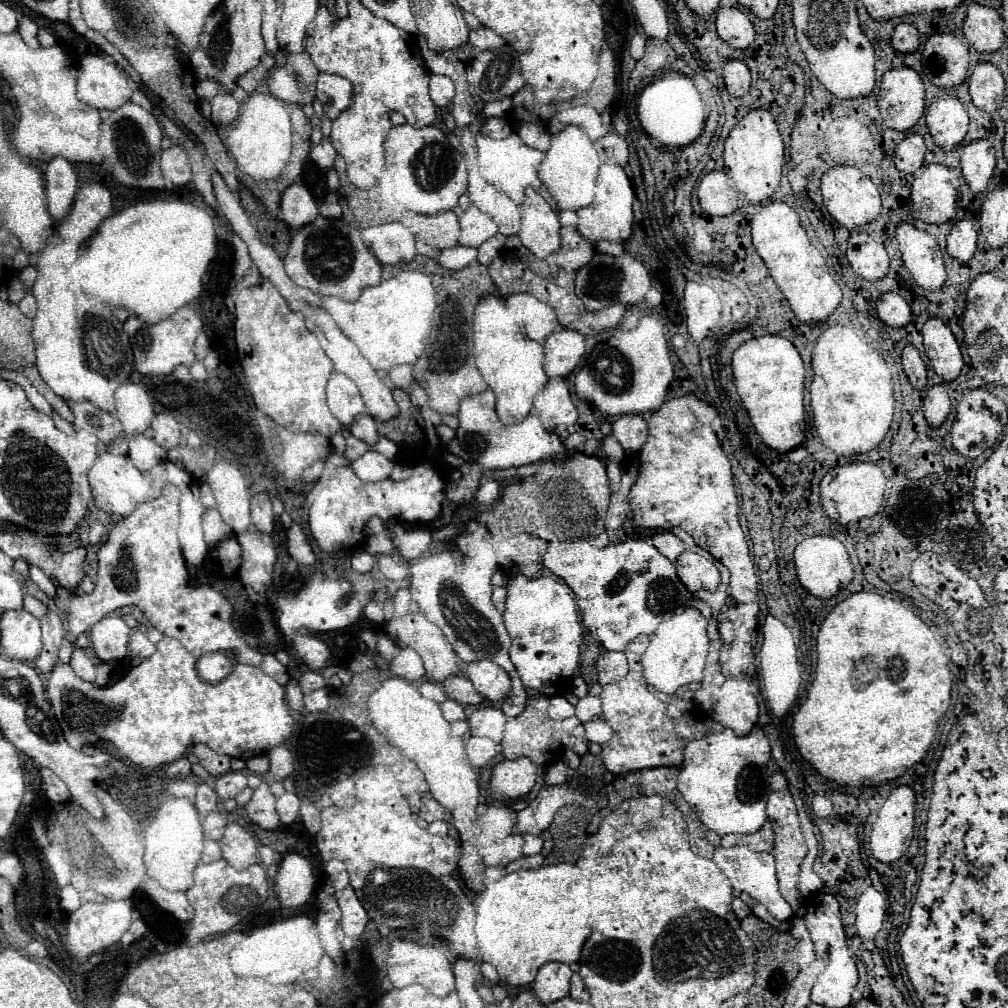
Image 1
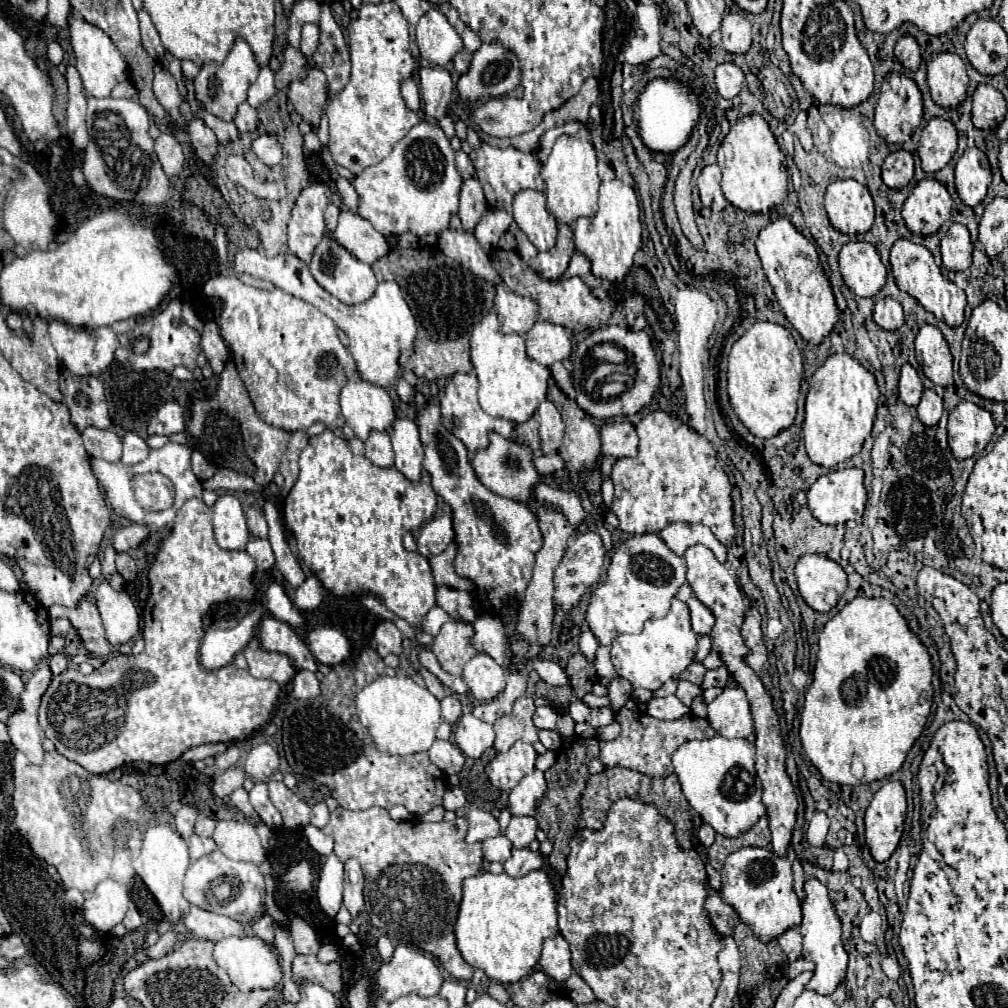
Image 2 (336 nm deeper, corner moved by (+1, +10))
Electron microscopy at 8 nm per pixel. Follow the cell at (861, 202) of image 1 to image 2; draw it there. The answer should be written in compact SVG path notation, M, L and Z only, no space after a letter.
M836 180L826 190L824 208L832 226L844 234L864 234L874 224L874 200L866 184Z

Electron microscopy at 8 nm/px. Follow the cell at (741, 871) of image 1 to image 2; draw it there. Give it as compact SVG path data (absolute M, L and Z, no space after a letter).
M740 848L732 852L722 868L722 898L724 902L732 904L740 916L740 920L748 926L752 926L754 934L762 940L768 942L782 934L784 930L800 924L802 920L802 910L800 910L800 900L794 894L792 888L792 864L788 858L776 856L768 848Z

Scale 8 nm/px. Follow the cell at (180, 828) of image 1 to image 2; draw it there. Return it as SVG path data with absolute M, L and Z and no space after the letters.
M160 822L146 830L146 838L142 842L142 852L134 860L136 874L144 880L148 890L154 894L156 902L160 904L164 916L170 922L176 922L184 910L188 910L190 902L184 898L184 874L190 866L188 858L188 842L174 830L172 824Z

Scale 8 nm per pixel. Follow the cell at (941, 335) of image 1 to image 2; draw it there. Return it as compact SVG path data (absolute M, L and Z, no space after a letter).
M924 324L916 336L916 360L922 362L922 372L938 386L952 384L952 354L942 332Z

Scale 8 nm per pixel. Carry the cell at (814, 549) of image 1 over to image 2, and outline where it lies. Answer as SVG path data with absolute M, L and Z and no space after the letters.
M804 554L796 562L796 582L810 608L828 612L846 590L846 572L826 554Z

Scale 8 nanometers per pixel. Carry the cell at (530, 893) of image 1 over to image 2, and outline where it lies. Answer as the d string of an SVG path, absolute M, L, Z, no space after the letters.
M546 870L522 878L482 872L464 880L462 904L456 920L456 944L472 968L482 968L488 978L502 984L518 982L538 964L542 942L560 932L556 912L556 886Z

